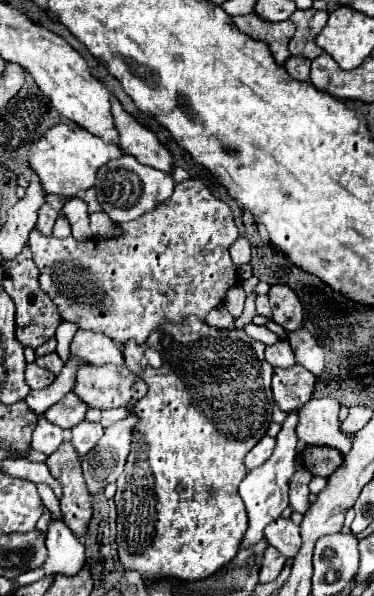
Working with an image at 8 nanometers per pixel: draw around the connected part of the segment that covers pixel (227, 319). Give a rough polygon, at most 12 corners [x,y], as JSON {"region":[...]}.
{"region":[[224,305],[206,315],[208,325],[222,329],[234,325],[234,317]]}

